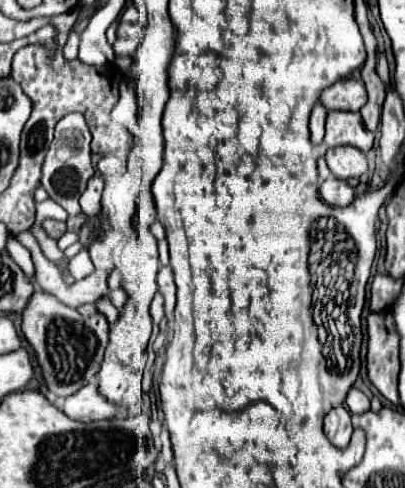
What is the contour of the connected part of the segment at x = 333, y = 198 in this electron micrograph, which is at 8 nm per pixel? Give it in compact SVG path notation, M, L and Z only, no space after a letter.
M330 176L320 186L320 198L330 206L350 206L356 198L356 192L346 180L338 180Z

